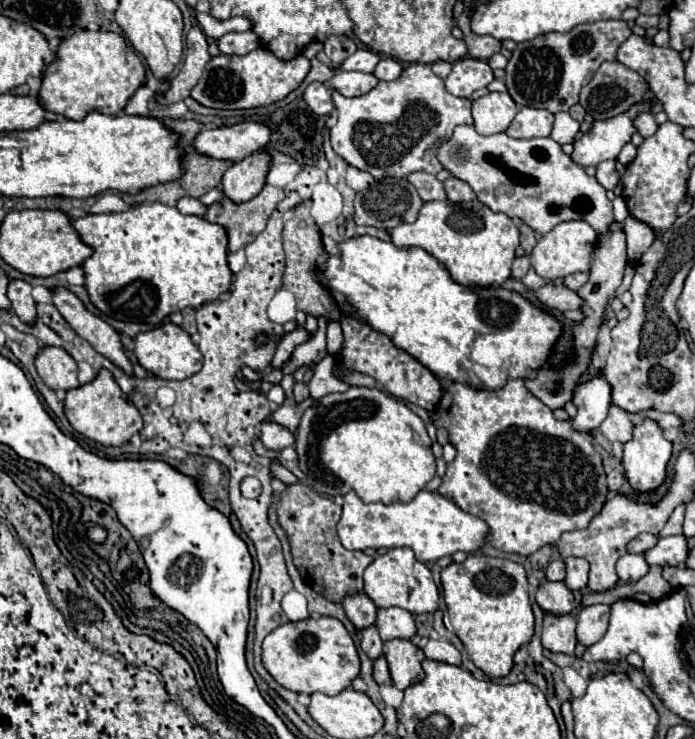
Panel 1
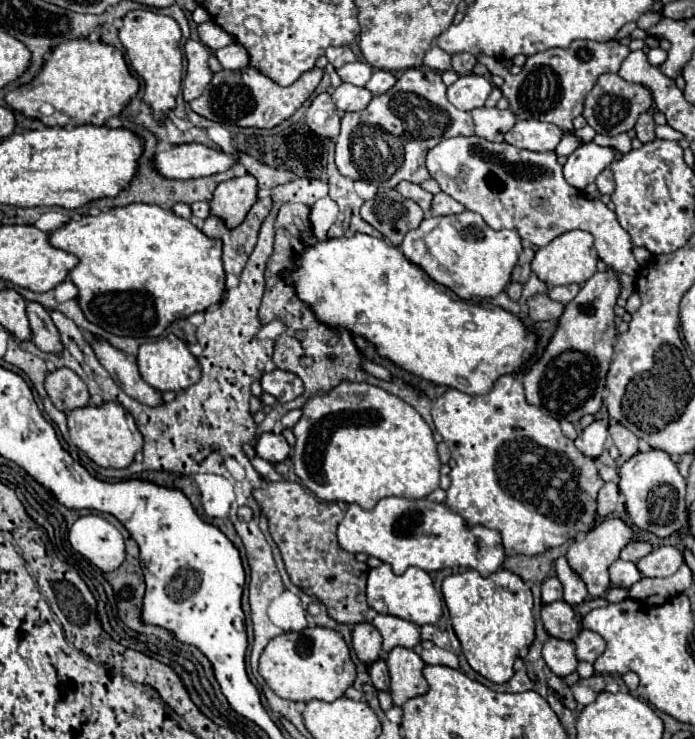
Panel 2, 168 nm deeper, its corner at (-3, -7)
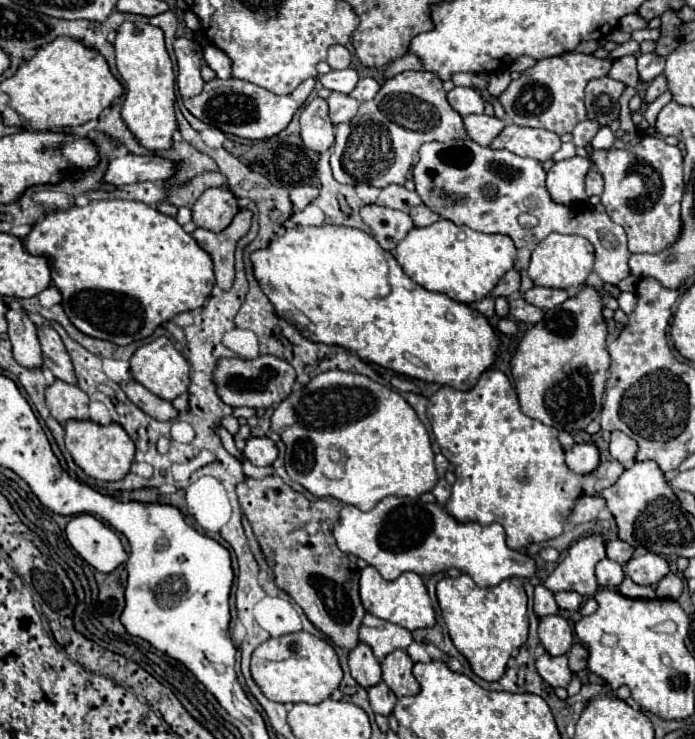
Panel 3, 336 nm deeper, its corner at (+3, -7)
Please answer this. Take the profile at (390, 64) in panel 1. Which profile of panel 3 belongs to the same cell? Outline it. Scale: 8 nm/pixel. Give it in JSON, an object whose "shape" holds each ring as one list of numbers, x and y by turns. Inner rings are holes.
{"shape":[[362,78,356,84,356,88,350,92,350,96,358,102,366,102,366,100,372,100,378,94,378,88,380,88,380,84,374,78]]}

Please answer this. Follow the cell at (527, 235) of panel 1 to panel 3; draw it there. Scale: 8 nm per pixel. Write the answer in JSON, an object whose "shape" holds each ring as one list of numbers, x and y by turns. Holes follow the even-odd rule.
{"shape":[[510,270,510,272,506,272,506,276,496,284,496,288,490,292,490,296,492,298,498,298,498,296,504,296,504,298,508,298,508,296,512,296,512,294,516,294,520,290,520,274,518,274,518,270]]}

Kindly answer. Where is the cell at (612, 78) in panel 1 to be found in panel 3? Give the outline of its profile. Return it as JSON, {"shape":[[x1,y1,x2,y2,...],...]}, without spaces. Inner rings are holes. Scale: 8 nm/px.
{"shape":[[608,76,596,78,586,86,586,110,590,120,598,120,602,126,610,126,618,114,618,98,624,92,624,84]]}

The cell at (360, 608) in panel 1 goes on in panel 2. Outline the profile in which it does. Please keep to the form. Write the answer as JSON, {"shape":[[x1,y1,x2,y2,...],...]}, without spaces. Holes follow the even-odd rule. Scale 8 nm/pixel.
{"shape":[[360,622,360,624,354,624,354,630,352,630,352,646,356,656,364,664,372,664,374,660,380,658,382,636,372,622]]}

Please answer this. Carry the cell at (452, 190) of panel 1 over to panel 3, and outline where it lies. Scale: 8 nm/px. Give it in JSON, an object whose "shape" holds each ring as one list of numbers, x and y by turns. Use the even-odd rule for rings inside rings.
{"shape":[[424,204,412,208,408,214,410,214,414,226,418,226,418,228,422,228,422,226,430,226,430,224,434,224,434,222,440,220,440,216,438,216,436,212,430,212,430,208,426,208]]}

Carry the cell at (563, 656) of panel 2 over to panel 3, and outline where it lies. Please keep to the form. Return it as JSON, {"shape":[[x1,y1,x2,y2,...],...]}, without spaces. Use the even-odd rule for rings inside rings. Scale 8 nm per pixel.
{"shape":[[544,652,536,660,536,670,542,676,542,680,546,684,550,684,552,688,558,688,558,686,566,688,570,684,570,678,572,678,566,656,550,656,548,652]]}

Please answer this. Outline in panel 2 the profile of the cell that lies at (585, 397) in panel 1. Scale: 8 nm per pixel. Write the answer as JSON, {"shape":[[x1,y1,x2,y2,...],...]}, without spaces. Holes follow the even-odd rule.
{"shape":[[594,420,588,428,584,428,578,438,576,438,576,448,590,456,590,458,596,458,602,454,604,450,604,444,606,444,606,436,608,436,608,424,604,420]]}

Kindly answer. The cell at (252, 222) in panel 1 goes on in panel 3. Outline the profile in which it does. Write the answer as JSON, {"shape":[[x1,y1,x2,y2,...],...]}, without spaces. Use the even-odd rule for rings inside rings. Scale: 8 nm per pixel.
{"shape":[[240,210,232,224,224,228,222,232,210,232,204,228,194,230,196,242,210,254,214,262,214,274,216,274,216,286,222,290,230,290,234,282,234,250,236,242,250,230,252,214,246,210]]}

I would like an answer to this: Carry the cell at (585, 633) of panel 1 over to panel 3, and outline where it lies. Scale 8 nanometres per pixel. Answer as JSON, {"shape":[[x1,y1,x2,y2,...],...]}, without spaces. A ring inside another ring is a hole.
{"shape":[[574,644,568,652,568,660,570,660,570,670,576,674,580,670,586,668,586,660,588,660,588,650,582,644]]}

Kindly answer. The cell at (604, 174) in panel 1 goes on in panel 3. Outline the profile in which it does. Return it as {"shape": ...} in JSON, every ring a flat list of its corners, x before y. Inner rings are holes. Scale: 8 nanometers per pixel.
{"shape":[[590,168,588,174,586,174,586,194,588,194,588,196,594,196,594,194,600,196,602,190,604,190,604,180,602,180,602,176,600,176,594,168]]}

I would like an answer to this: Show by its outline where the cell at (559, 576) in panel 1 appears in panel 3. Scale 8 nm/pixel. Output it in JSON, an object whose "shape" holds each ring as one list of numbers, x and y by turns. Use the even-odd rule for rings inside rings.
{"shape":[[536,586,534,592,534,614,538,618,542,616,550,616,550,614,558,614,558,604,554,600,554,594,550,590,546,590,544,586]]}

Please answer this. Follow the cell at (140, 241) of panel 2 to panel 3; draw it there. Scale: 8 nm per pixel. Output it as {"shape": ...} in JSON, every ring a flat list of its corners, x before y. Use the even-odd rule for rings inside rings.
{"shape":[[92,200,86,206,48,212,44,220,32,226,24,248,28,254,44,256,50,262,52,282,62,294,62,308,70,322,86,336,118,346,144,340,176,314,200,308,214,288,210,256,172,216,136,200]]}

